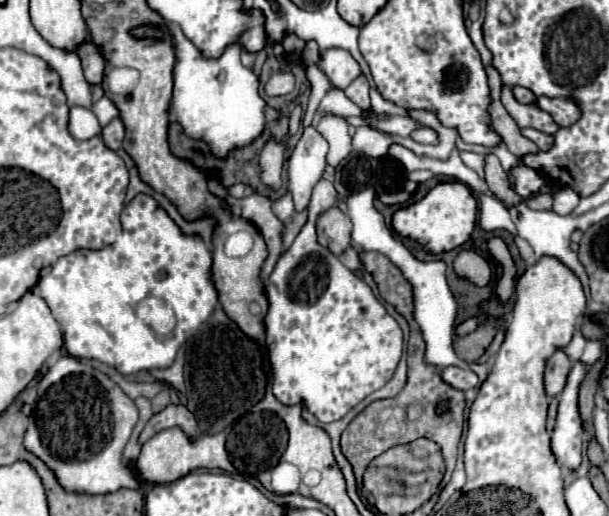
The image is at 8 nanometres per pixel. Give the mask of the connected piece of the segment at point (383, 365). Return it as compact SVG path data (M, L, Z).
M322 178L314 186L306 226L296 236L294 244L282 254L266 286L266 296L270 300L270 308L266 314L266 348L274 372L272 392L282 404L296 404L304 400L306 408L320 422L334 422L342 418L368 394L382 388L392 378L402 356L404 344L404 336L398 322L376 300L370 286L358 276L354 276L328 248L316 242L314 220L326 208L332 208L336 202L338 194L334 184Z

